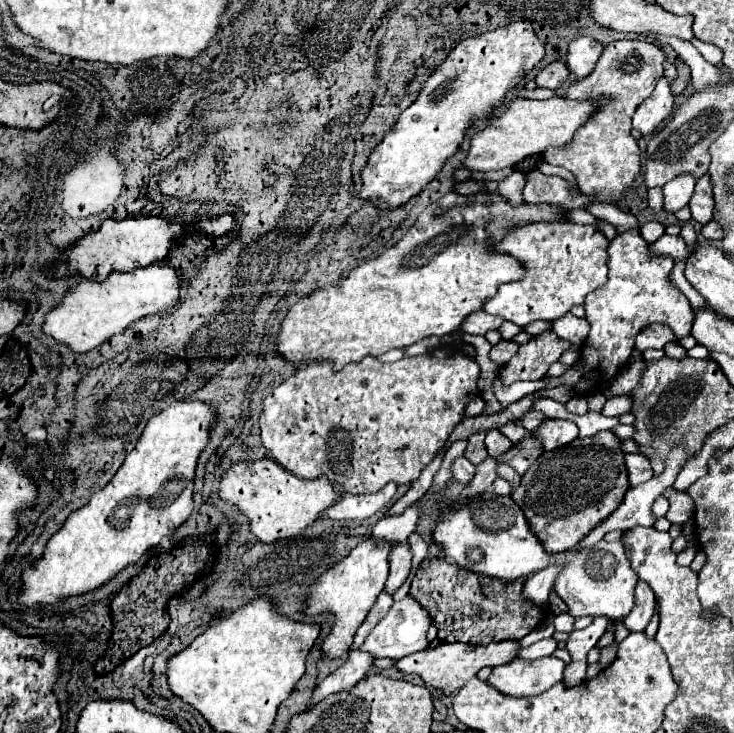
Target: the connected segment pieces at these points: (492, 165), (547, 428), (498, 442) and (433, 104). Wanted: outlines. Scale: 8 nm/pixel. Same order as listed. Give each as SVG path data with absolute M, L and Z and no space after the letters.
M561 96L549 100L513 100L503 110L497 110L483 130L471 136L471 148L463 166L469 170L501 170L511 168L527 156L541 154L549 146L565 146L575 130L595 112L595 102L577 102Z
M549 420L549 422L543 422L537 434L545 450L555 450L573 442L573 438L577 438L577 432L579 432L577 426L569 420Z
M489 430L489 432L487 432L485 448L487 448L487 454L489 454L489 456L499 458L499 456L501 456L501 454L505 454L511 446L513 446L513 442L511 442L511 440L507 440L503 434L499 434L497 430Z
M513 22L493 32L485 32L477 38L463 40L449 54L449 58L435 70L435 74L423 84L419 98L407 110L401 112L397 124L385 134L381 144L373 148L367 164L361 170L363 188L357 196L373 202L381 210L395 210L403 206L409 198L417 196L423 190L423 186L431 178L435 178L443 162L457 152L463 134L473 124L473 120L491 114L491 108L505 98L505 92L513 90L521 82L521 76L525 76L543 56L545 56L545 46L537 38L529 22Z

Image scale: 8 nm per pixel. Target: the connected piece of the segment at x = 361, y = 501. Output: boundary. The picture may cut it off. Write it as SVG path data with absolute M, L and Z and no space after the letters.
M389 482L375 494L361 494L361 496L343 496L337 500L329 510L321 514L321 518L329 520L365 520L377 514L379 510L385 510L391 504L391 498L397 490L397 484Z

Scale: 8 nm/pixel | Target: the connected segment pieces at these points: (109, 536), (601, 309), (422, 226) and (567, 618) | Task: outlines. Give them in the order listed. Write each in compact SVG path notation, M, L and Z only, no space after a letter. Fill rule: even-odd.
M173 402L169 408L165 408L161 414L155 414L135 450L131 450L117 470L117 474L111 478L111 482L95 492L91 500L75 510L65 524L49 538L43 554L29 566L23 568L23 578L19 586L19 604L23 608L31 608L35 604L57 604L63 598L81 596L87 592L93 592L113 580L121 570L127 566L139 562L143 554L155 546L161 544L165 536L171 536L177 526L181 526L189 514L193 512L193 478L195 478L195 466L201 450L209 442L207 430L215 422L215 408L205 402Z
M639 230L617 232L609 242L609 280L585 298L585 318L591 334L581 346L581 368L569 368L561 378L547 378L549 388L559 384L573 388L583 378L593 378L595 390L601 390L617 374L619 366L627 366L635 336L651 322L669 320L677 338L689 336L693 326L693 308L689 300L669 282L673 258L655 254L641 238Z
M449 192L435 204L427 206L419 214L415 224L405 232L405 236L389 250L359 264L341 284L317 288L307 298L293 304L277 334L277 354L295 366L311 362L331 362L335 370L341 370L345 364L361 362L365 356L379 356L393 348L407 348L417 340L429 336L455 332L471 312L483 308L483 300L495 296L499 284L519 280L525 274L523 266L513 256L489 252L489 234L495 234L501 240L501 234L505 234L509 226L553 220L565 220L563 208L529 204L521 204L515 208L499 194L495 198L489 198L489 194L481 192L477 194L475 202L467 206L467 196ZM435 206L445 208L445 214L435 216Z
M567 613L556 616L553 624L556 631L570 633L574 630L575 618Z

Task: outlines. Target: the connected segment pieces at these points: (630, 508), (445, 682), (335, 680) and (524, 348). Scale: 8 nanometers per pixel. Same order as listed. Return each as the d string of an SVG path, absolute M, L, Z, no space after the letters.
M673 448L673 450L669 452L669 458L665 460L665 472L663 472L661 476L657 476L657 478L651 478L649 482L643 482L643 484L637 486L637 488L629 488L627 494L625 494L625 498L623 498L623 502L621 502L621 506L619 506L613 514L609 514L609 518L605 518L605 522L601 522L599 526L595 526L573 550L589 550L589 548L593 548L593 546L595 546L599 540L603 540L603 536L605 536L607 532L611 532L611 530L629 530L629 528L633 528L633 526L653 526L653 524L655 524L655 518L653 518L653 514L651 514L651 506L653 506L655 498L663 494L665 488L673 486L673 480L677 478L679 470L683 468L683 462L685 462L685 450L681 450L681 448L675 450L675 448Z
M507 640L507 642L493 642L487 646L475 646L475 644L439 644L437 648L427 648L421 650L417 654L409 654L405 658L399 658L393 668L397 668L403 674L417 674L423 678L423 682L427 686L439 688L443 692L443 696L451 696L455 690L459 690L461 686L465 686L465 682L469 678L473 678L481 668L485 666L501 666L511 662L517 656L517 642L515 640Z
M351 650L345 664L333 672L331 676L327 676L315 690L313 690L313 696L311 696L311 704L309 706L315 706L319 704L323 698L331 696L331 694L337 694L337 692L343 692L343 690L351 690L359 680L365 678L365 672L373 666L373 658L371 654L367 652L361 652L361 650Z
M547 330L533 336L527 344L521 344L517 354L499 370L503 386L517 380L541 380L547 376L551 360L559 360L561 354L569 350L569 342L557 338L555 332Z

